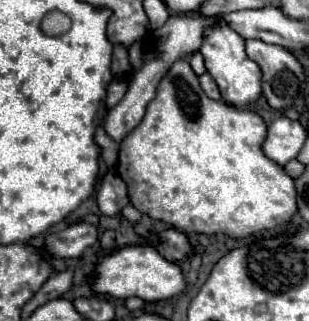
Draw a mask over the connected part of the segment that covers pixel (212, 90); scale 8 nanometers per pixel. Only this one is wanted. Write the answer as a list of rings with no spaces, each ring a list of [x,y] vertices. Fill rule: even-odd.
[[[203,73],[203,75],[199,77],[199,81],[201,81],[201,87],[203,87],[203,91],[205,91],[207,97],[211,97],[211,99],[219,99],[219,97],[221,97],[221,93],[219,93],[219,89],[217,89],[217,83],[211,79],[209,73]]]

